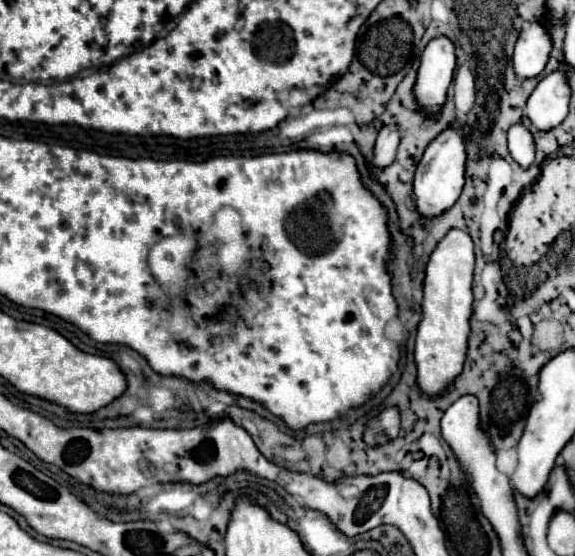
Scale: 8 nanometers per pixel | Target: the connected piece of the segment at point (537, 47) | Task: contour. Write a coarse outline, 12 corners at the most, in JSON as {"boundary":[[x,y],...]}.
{"boundary":[[530,21],[512,55],[518,77],[544,71],[552,35],[544,21]]}

